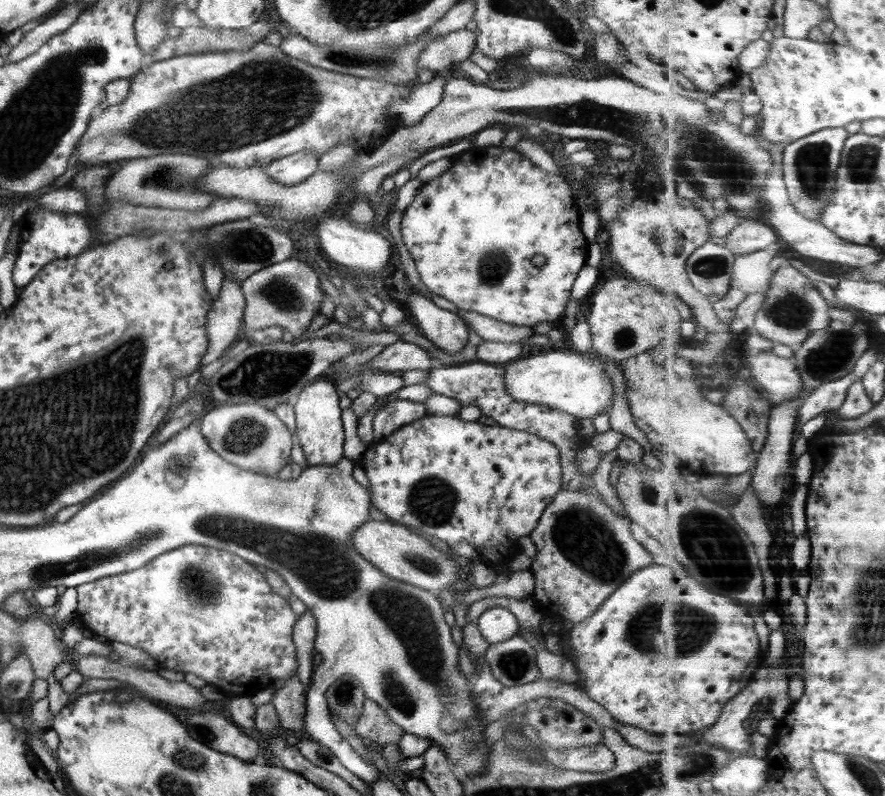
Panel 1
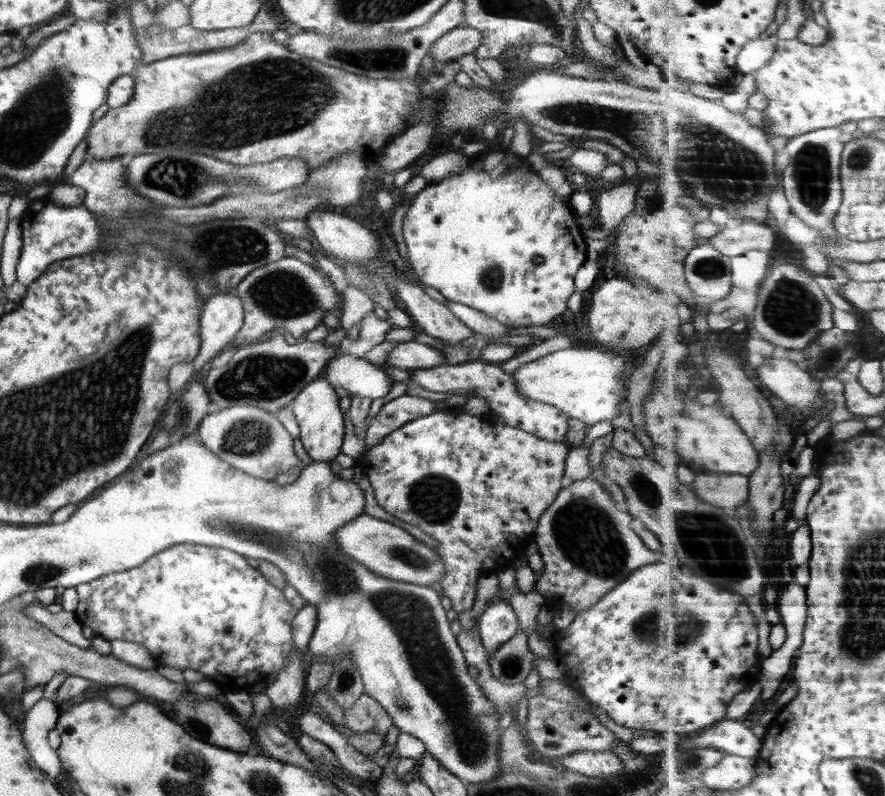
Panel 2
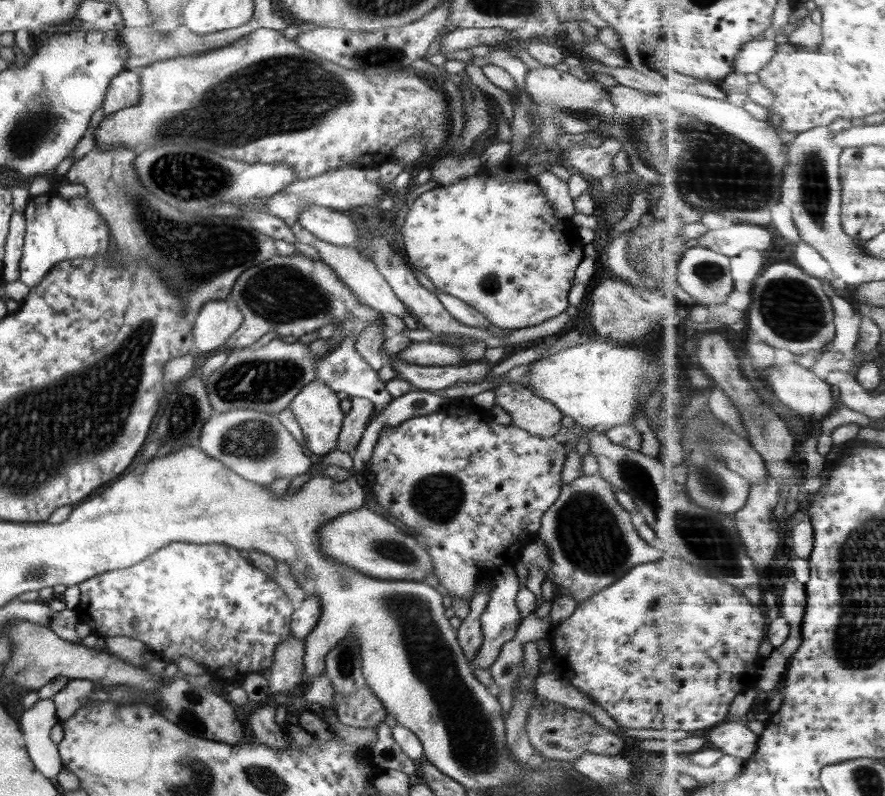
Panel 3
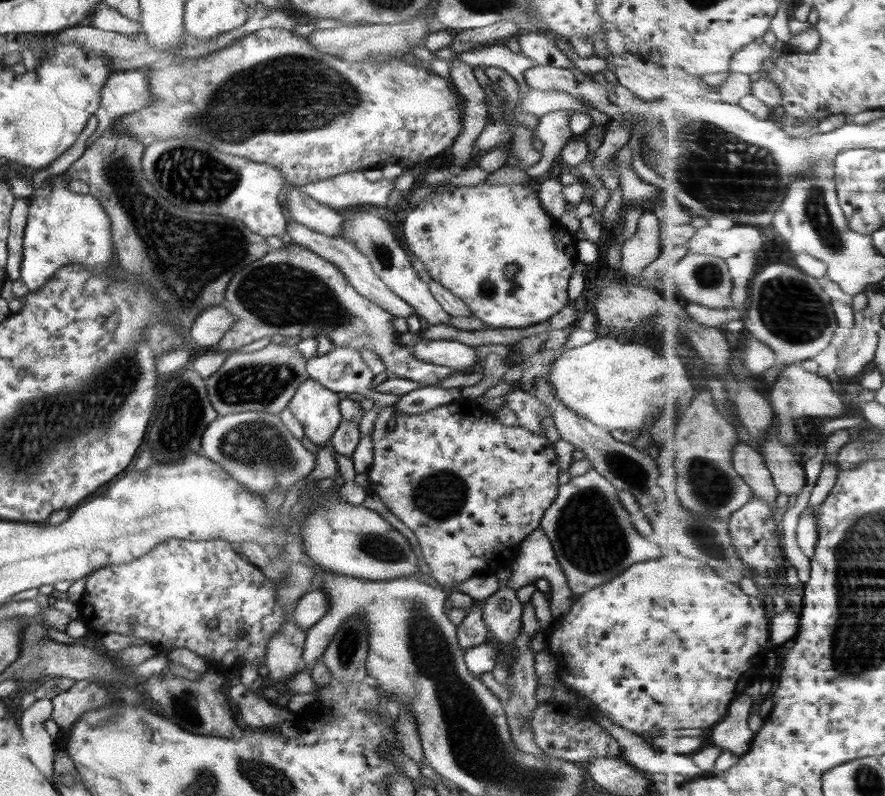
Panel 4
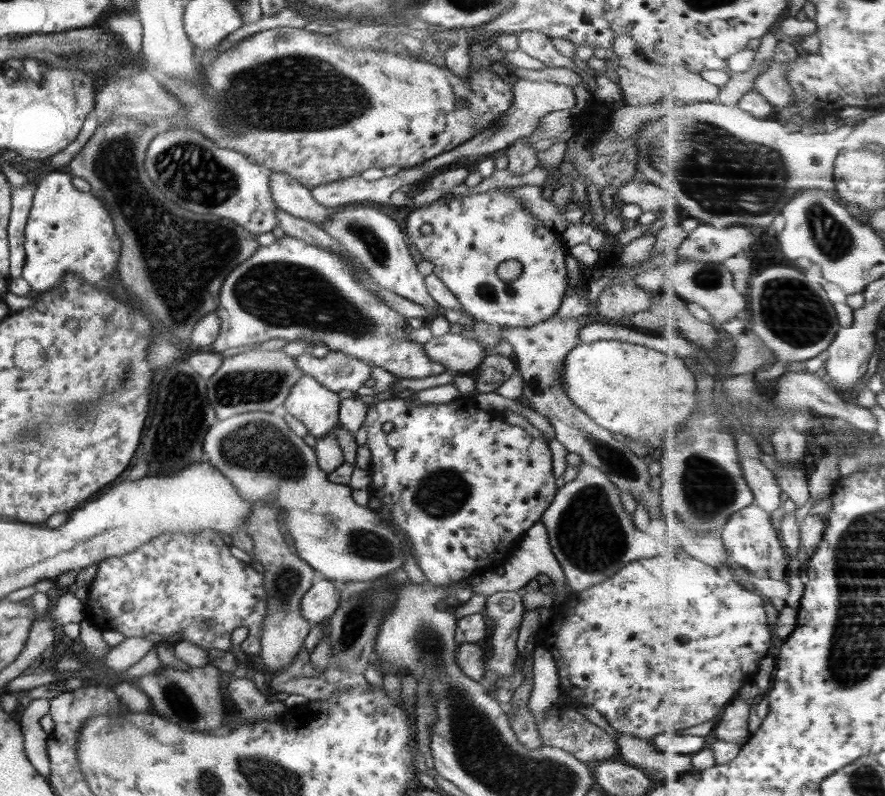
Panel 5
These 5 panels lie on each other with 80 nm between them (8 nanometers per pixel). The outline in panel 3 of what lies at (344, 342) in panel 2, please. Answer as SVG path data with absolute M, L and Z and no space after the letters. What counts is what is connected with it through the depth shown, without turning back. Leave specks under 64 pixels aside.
M372 323L368 325L355 340L355 349L360 356L370 366L379 371L384 362L387 361L386 355L381 353L382 344L387 335L385 335L387 328L380 323Z

